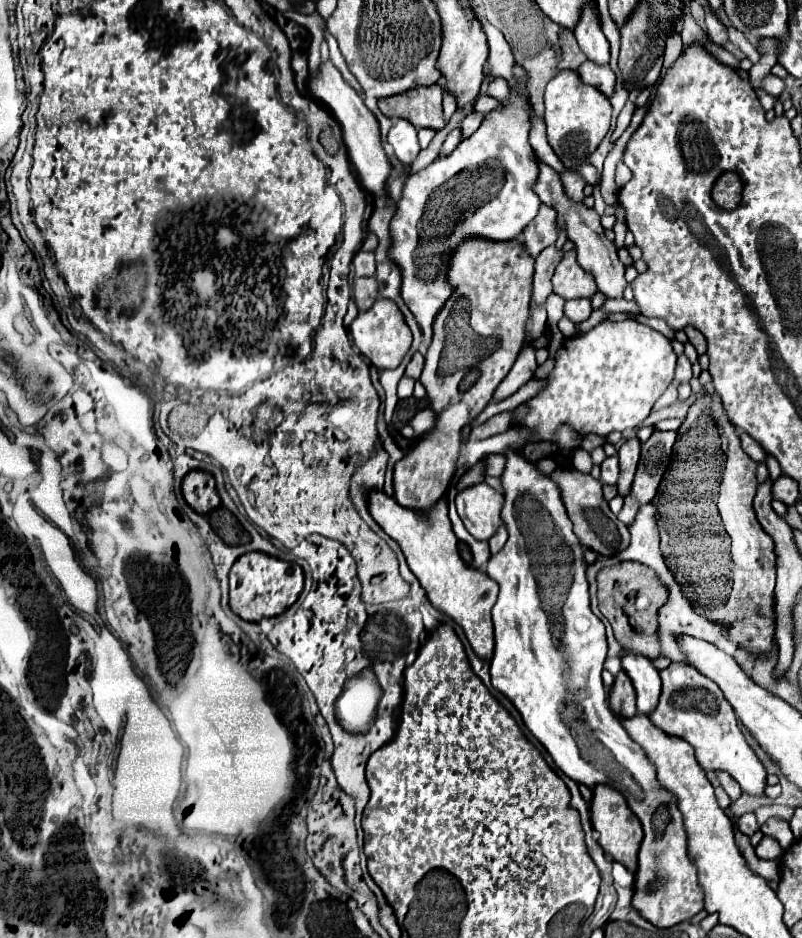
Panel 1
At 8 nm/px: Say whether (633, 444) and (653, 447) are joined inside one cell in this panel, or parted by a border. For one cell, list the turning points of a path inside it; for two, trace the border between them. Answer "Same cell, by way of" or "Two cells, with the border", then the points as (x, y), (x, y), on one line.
Two cells, with the border (624, 498), (627, 498), (627, 495), (629, 495), (635, 478), (635, 473), (637, 472), (638, 462), (640, 459), (640, 446), (642, 444)

